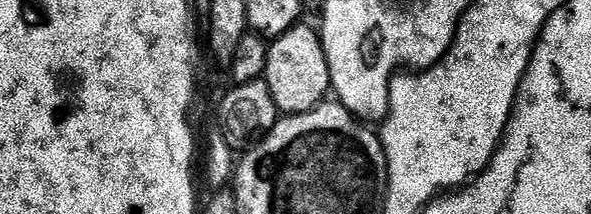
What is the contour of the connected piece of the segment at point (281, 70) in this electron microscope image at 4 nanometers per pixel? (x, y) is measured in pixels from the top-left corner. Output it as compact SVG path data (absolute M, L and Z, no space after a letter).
M298 23L287 30L282 37L272 38L265 63L264 81L271 93L271 99L282 114L306 113L322 104L330 96L329 68L321 39L316 28Z

